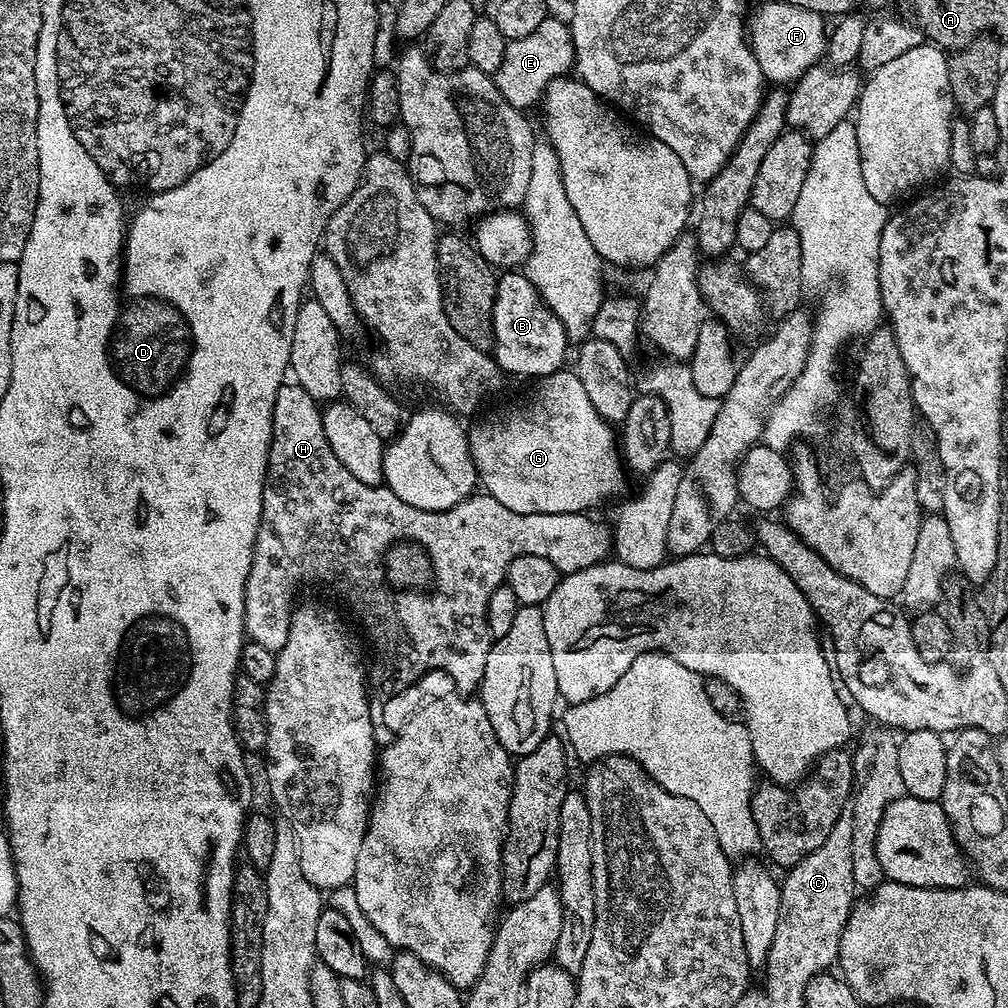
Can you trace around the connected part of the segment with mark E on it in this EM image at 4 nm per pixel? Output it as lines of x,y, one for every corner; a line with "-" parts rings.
549,18
534,30
526,38
509,40
506,46
506,54
502,58
502,66
494,73
496,89
502,94
510,106
521,110
529,110
541,103
544,99
544,91
550,86
550,82
558,76
569,75
576,63
574,54
574,42
572,30
567,23
564,24
555,18

